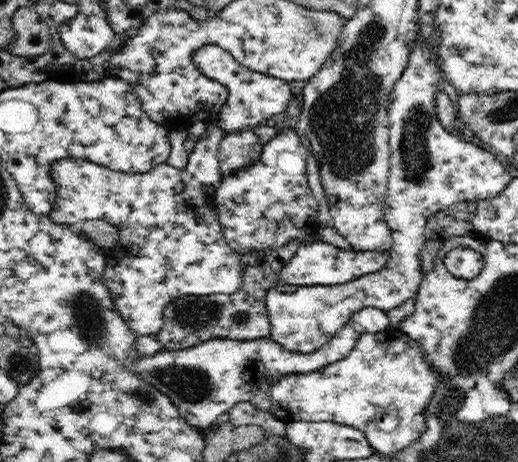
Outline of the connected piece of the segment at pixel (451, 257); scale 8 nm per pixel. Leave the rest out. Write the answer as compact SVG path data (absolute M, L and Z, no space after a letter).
M460 245L444 255L444 267L456 277L472 279L483 269L483 255Z

